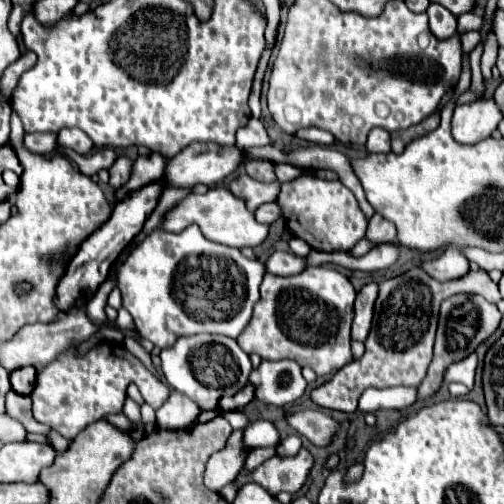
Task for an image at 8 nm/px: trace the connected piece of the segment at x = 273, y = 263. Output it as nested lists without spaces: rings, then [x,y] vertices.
[[[274,251],[272,257],[266,261],[266,271],[272,275],[296,275],[306,269],[308,257],[296,257],[294,253]]]

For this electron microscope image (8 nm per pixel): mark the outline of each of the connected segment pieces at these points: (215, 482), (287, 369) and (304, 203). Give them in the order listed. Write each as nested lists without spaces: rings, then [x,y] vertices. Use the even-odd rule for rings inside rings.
[[[242,429],[232,431],[226,447],[208,459],[204,485],[212,491],[220,491],[224,485],[238,477],[240,469],[244,467],[246,455],[248,451],[242,451]]]
[[[290,359],[262,361],[262,365],[250,373],[250,383],[256,387],[256,399],[260,403],[276,407],[296,401],[306,389],[300,365]]]
[[[300,175],[298,179],[280,185],[276,203],[282,207],[284,225],[290,235],[306,241],[316,251],[350,251],[366,233],[368,221],[358,207],[356,197],[338,179],[326,181]]]

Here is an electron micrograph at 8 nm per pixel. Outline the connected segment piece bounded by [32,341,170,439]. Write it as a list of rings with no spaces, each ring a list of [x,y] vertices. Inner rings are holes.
[[[106,341],[82,357],[76,357],[74,353],[76,349],[70,349],[44,367],[38,373],[36,389],[32,391],[34,417],[54,427],[54,431],[62,433],[66,439],[74,439],[86,425],[102,419],[104,415],[120,413],[126,399],[126,387],[130,383],[138,385],[144,401],[154,409],[160,409],[170,395],[168,385],[152,375],[130,351],[126,351],[122,343]]]

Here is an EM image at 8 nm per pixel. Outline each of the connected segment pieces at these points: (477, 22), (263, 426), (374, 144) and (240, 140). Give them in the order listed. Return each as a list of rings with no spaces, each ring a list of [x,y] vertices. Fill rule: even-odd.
[[[465,13],[457,18],[457,32],[459,34],[471,31],[473,28],[482,27],[483,18],[474,13]]]
[[[254,421],[250,427],[244,429],[244,445],[246,449],[254,447],[276,447],[280,443],[280,433],[274,423],[270,421]]]
[[[372,129],[370,135],[368,135],[368,153],[386,153],[390,151],[390,133],[386,129]]]
[[[250,119],[248,125],[244,125],[238,133],[236,133],[236,145],[242,149],[250,149],[250,147],[264,147],[270,145],[272,139],[266,133],[266,127],[260,119]]]

